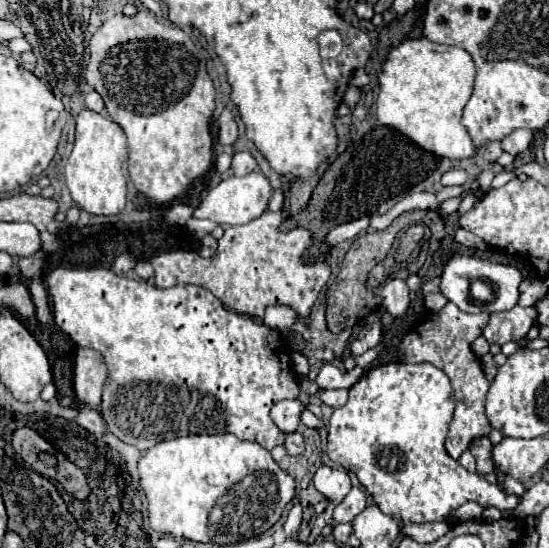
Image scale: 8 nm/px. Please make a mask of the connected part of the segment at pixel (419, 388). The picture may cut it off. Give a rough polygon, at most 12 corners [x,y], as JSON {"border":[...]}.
{"border":[[430,363],[366,371],[328,457],[400,523],[520,497],[444,439],[454,393]]}

